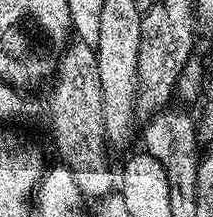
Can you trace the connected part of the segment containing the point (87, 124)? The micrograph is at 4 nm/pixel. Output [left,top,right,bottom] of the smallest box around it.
[50,40,120,200]

